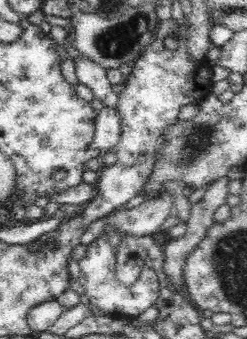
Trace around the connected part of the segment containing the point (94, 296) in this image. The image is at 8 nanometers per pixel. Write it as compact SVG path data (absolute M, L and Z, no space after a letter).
M98 237L87 245L84 257L79 261L79 282L84 287L86 297L91 305L95 305L102 313L109 316L134 317L144 313L148 307L152 307L160 295L159 277L154 269L146 267L142 269L140 277L127 286L118 281L116 277L117 252L110 245L106 237Z

